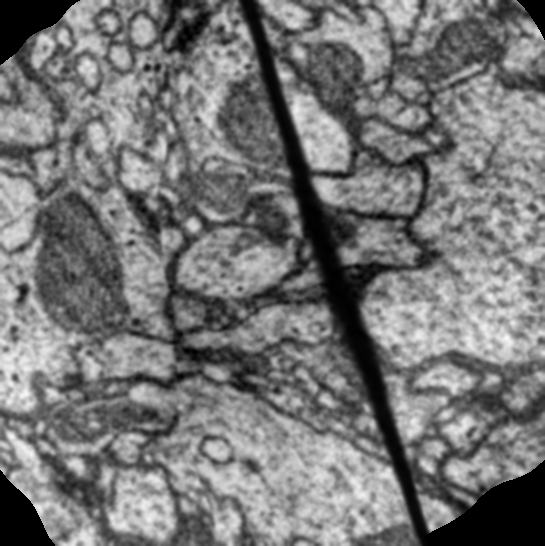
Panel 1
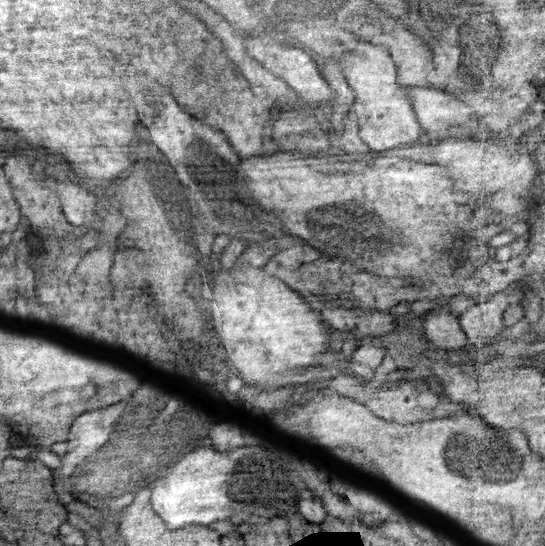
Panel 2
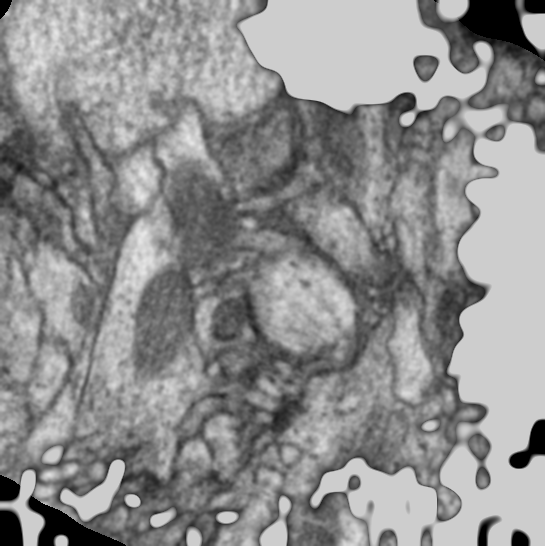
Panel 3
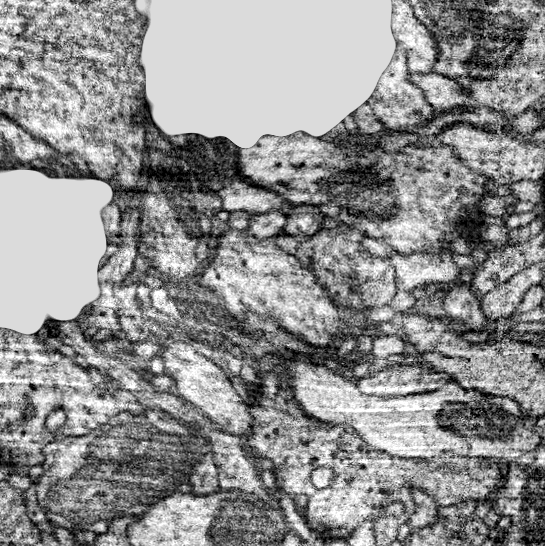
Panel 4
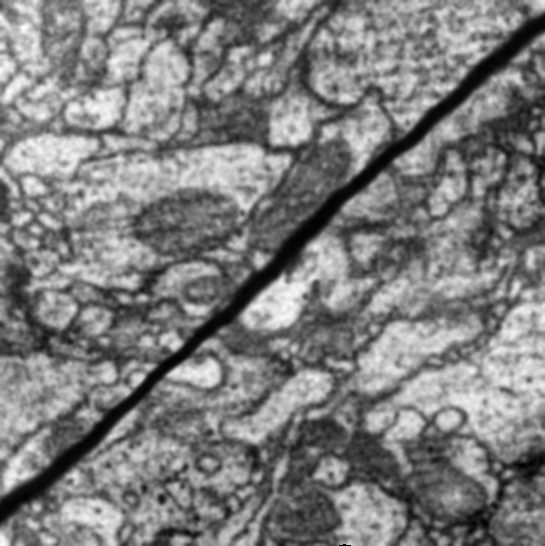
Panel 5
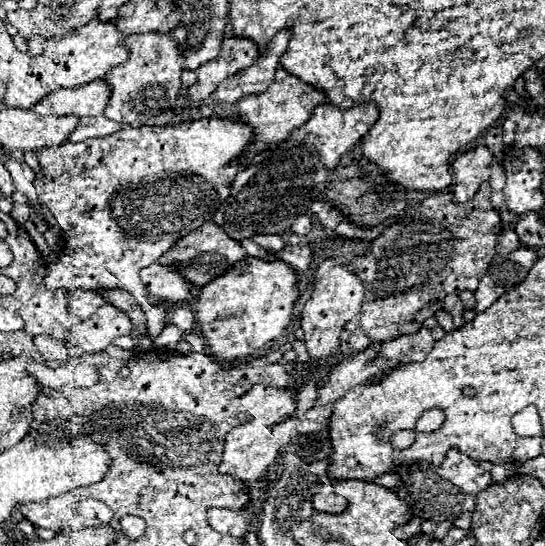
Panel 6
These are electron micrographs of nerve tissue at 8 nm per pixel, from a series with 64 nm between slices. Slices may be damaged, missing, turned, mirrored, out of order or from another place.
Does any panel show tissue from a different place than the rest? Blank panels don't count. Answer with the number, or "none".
none

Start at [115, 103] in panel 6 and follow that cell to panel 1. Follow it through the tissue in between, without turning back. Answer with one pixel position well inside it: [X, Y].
[342, 57]

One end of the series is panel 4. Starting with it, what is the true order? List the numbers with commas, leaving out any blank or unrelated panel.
4, 2, 5, 3, 6, 1

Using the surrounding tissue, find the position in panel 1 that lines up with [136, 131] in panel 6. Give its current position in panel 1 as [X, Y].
[298, 75]

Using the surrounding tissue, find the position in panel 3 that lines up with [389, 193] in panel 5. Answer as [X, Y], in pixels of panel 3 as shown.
[277, 117]

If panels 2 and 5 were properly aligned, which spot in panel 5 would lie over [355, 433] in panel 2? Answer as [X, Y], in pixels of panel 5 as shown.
[187, 384]

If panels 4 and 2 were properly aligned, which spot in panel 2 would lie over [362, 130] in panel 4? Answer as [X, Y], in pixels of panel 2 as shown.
[349, 157]

